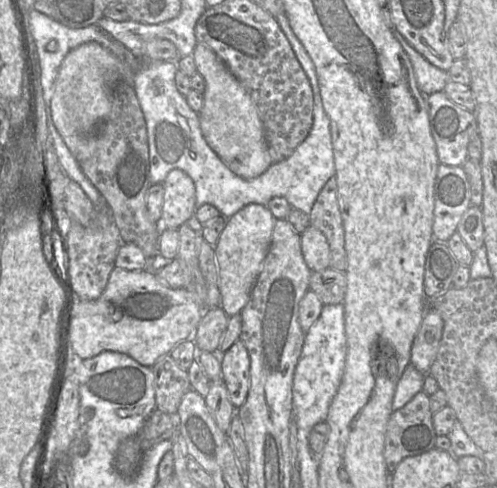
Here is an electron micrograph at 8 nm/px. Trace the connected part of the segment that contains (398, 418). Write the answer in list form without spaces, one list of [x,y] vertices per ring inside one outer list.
[[[423,390],[418,392],[405,406],[393,411],[386,427],[384,457],[389,472],[408,456],[415,456],[436,448],[437,434],[433,426],[430,396]]]

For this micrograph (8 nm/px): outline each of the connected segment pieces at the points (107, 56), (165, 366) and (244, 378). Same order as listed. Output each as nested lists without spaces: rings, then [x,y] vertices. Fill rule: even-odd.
[[[96,42],[72,49],[59,67],[51,99],[52,119],[78,162],[89,159],[97,149],[98,128],[112,109],[112,87],[117,82],[117,59]]]
[[[170,355],[159,358],[151,369],[156,408],[170,415],[176,414],[184,394],[190,389],[188,372],[177,366]]]
[[[240,339],[223,353],[221,369],[229,399],[238,409],[245,402],[250,387],[250,357]]]

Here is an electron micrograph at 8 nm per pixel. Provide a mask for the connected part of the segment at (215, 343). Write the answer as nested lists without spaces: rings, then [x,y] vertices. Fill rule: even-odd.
[[[221,306],[204,310],[198,324],[194,343],[201,351],[219,353],[218,347],[227,329],[229,316]]]

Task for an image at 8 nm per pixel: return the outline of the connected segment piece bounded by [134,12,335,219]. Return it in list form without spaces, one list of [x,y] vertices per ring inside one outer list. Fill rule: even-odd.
[[[278,14],[276,20],[311,85],[314,100],[313,125],[306,139],[289,158],[272,164],[257,178],[246,180],[235,175],[208,146],[201,132],[198,113],[190,108],[186,97],[175,85],[175,74],[179,70],[176,61],[150,61],[134,76],[134,89],[147,126],[150,183],[163,184],[173,169],[184,171],[195,184],[196,202],[193,215],[202,205],[211,204],[222,217],[228,219],[246,205],[266,206],[274,197],[285,198],[294,209],[309,215],[321,189],[335,175],[330,124],[324,111],[314,64],[292,31],[286,14]]]

